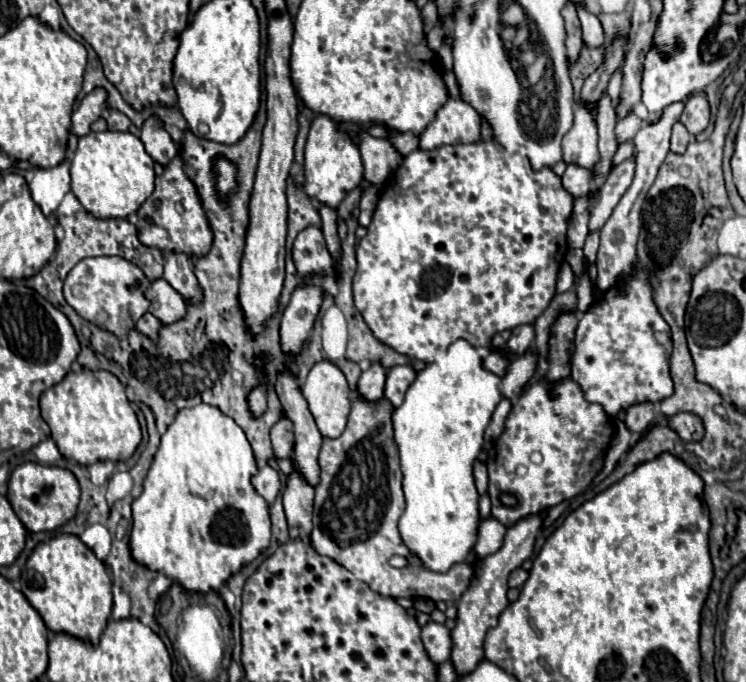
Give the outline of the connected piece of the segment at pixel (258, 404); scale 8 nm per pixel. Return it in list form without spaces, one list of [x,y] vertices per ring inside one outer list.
[[[260,386],[260,388],[252,390],[248,402],[250,402],[250,410],[252,410],[256,416],[262,414],[262,412],[266,410],[266,394],[264,394],[264,388]]]

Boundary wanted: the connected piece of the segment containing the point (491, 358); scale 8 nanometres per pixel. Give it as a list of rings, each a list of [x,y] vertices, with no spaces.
[[[488,352],[484,356],[484,368],[498,374],[498,376],[502,376],[504,368],[506,368],[506,358],[500,352]]]

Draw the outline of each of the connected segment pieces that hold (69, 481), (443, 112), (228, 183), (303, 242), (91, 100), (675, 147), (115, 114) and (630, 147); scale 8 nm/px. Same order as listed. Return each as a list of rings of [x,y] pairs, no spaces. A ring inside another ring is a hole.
[[[24,462],[16,466],[10,474],[8,500],[16,516],[26,526],[26,530],[44,532],[44,530],[54,530],[74,518],[80,500],[80,488],[76,476],[66,468],[44,466],[38,462]]]
[[[448,98],[436,118],[420,134],[420,148],[432,150],[444,144],[476,142],[480,138],[480,114],[464,100]]]
[[[218,158],[214,164],[214,172],[218,174],[218,192],[226,194],[228,190],[236,188],[236,166],[224,158]]]
[[[310,226],[298,234],[292,254],[296,270],[302,278],[308,274],[334,274],[334,260],[326,250],[326,242],[318,226]]]
[[[96,88],[94,92],[90,92],[80,108],[72,114],[72,128],[70,134],[74,136],[86,136],[90,132],[90,124],[94,120],[98,120],[102,116],[102,112],[106,110],[106,92],[102,88]]]
[[[678,120],[678,122],[674,124],[674,128],[672,128],[672,146],[670,146],[670,150],[682,154],[682,152],[686,150],[688,142],[690,142],[690,134],[688,134],[688,130],[684,128],[684,124],[680,124],[680,120]]]
[[[114,108],[108,110],[106,122],[108,122],[108,130],[128,130],[128,126],[132,124],[126,114],[122,114],[120,110],[114,110]]]
[[[626,140],[626,142],[622,142],[622,144],[618,146],[618,152],[616,152],[614,160],[612,160],[612,166],[620,164],[620,162],[622,162],[622,160],[626,160],[628,156],[632,156],[632,152],[634,152],[634,144],[632,144],[632,140]]]

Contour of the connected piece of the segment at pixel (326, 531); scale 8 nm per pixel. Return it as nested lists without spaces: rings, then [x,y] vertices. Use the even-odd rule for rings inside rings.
[[[358,392],[350,398],[352,410],[346,430],[336,438],[324,438],[318,464],[320,484],[314,498],[314,528],[310,540],[314,548],[348,568],[356,578],[366,582],[374,592],[390,598],[428,598],[458,602],[472,582],[476,562],[454,564],[448,572],[432,572],[412,556],[412,564],[392,568],[388,560],[394,554],[408,556],[408,548],[400,544],[398,520],[404,512],[404,490],[400,458],[394,442],[390,400],[366,400]]]

